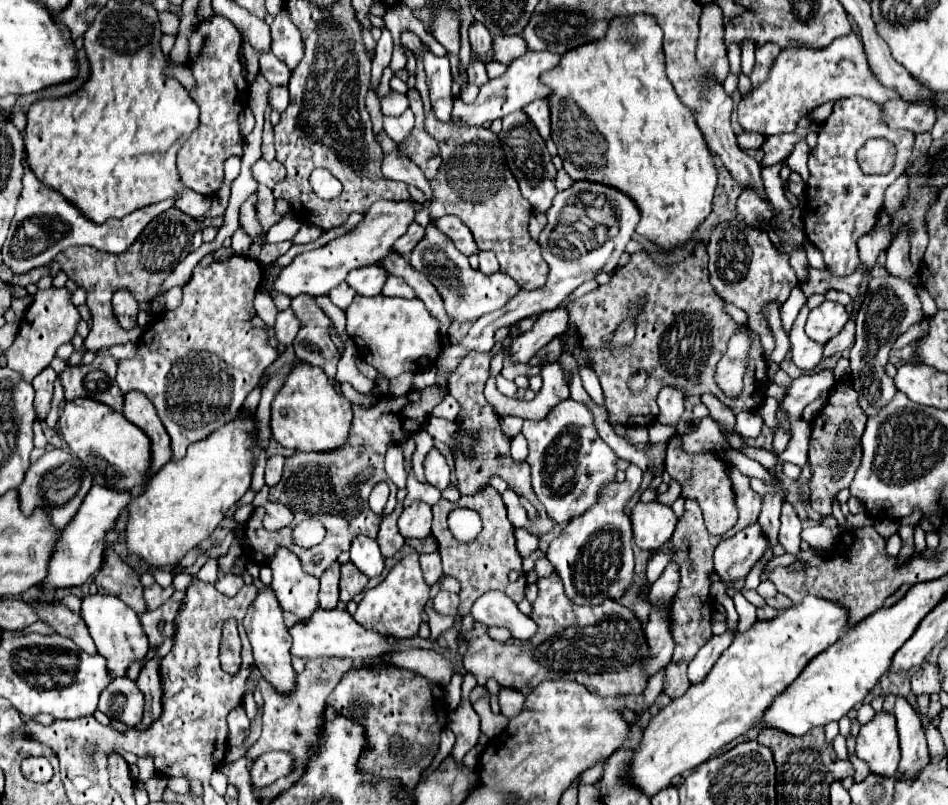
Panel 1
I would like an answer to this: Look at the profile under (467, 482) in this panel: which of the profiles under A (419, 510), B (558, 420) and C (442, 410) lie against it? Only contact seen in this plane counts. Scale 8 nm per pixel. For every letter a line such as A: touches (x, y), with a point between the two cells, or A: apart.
A: apart
B: touches (537, 495)
C: touches (458, 406)

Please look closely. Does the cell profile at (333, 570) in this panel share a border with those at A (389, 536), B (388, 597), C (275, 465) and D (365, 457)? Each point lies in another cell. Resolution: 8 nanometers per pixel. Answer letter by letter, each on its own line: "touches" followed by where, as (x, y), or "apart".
A: apart
B: apart
C: apart
D: touches (327, 567)

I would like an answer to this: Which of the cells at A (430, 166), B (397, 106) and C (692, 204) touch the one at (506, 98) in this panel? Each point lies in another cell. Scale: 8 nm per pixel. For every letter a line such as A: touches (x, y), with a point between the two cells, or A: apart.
A: apart
B: apart
C: touches (546, 71)

